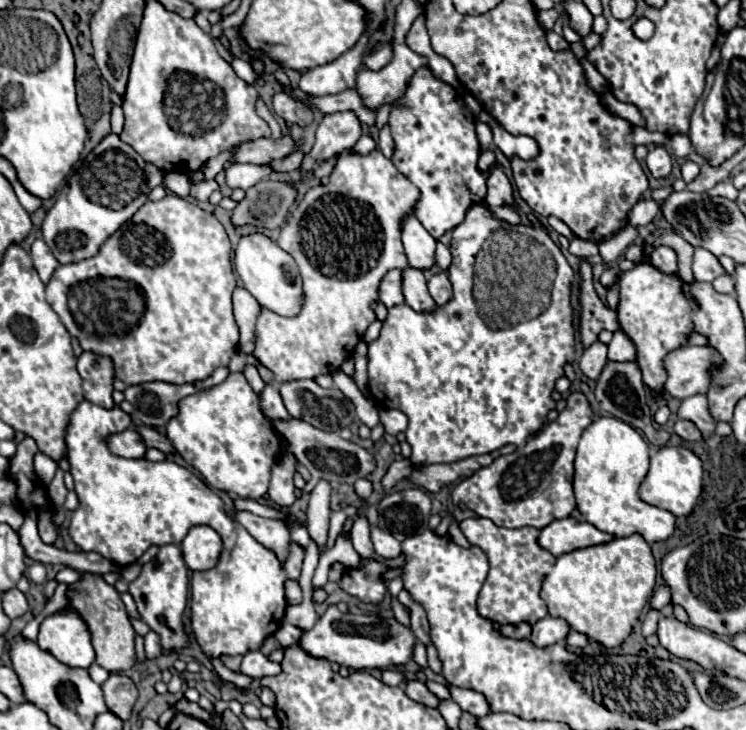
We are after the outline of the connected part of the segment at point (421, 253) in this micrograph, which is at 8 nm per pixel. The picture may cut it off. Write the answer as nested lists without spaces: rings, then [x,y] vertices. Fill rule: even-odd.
[[[407,216],[401,224],[403,246],[411,268],[429,270],[435,266],[435,238],[423,228],[415,216]]]

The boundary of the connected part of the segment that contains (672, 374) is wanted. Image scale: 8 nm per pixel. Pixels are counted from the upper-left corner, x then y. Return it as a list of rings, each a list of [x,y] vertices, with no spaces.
[[[685,346],[685,348],[671,352],[665,358],[665,368],[669,374],[669,378],[665,382],[667,394],[677,400],[693,396],[695,392],[705,394],[711,384],[711,368],[715,368],[715,364],[723,364],[723,360],[719,360],[719,352],[711,352],[711,348],[707,348],[707,346]]]

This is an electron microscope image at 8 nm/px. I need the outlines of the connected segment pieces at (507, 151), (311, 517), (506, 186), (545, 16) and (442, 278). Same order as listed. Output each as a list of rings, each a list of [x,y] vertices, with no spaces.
[[[491,122],[491,132],[493,132],[493,140],[499,146],[499,150],[511,160],[511,156],[519,156],[521,160],[531,160],[539,154],[537,142],[527,135],[519,134],[513,136],[509,134],[501,124]]]
[[[319,480],[311,492],[307,520],[309,520],[309,536],[317,544],[319,554],[327,550],[327,530],[329,530],[329,498],[331,498],[331,484],[327,480]]]
[[[493,168],[489,172],[485,202],[489,206],[511,206],[513,204],[513,188],[501,168]]]
[[[551,8],[551,10],[545,10],[545,12],[539,12],[539,22],[543,24],[545,30],[551,30],[557,18],[559,18],[559,10],[557,10],[557,8]]]
[[[439,272],[439,274],[433,274],[431,280],[429,280],[429,294],[433,296],[433,300],[443,306],[451,300],[453,292],[451,292],[451,282],[449,282],[449,276],[447,272]]]

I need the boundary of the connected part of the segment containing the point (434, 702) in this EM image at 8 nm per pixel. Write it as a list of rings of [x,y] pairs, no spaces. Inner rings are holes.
[[[409,680],[407,686],[405,686],[405,692],[407,692],[407,696],[413,698],[415,702],[421,702],[421,704],[431,706],[431,708],[437,708],[439,702],[441,702],[433,692],[429,692],[427,686],[425,686],[423,682],[419,682],[419,680]]]

